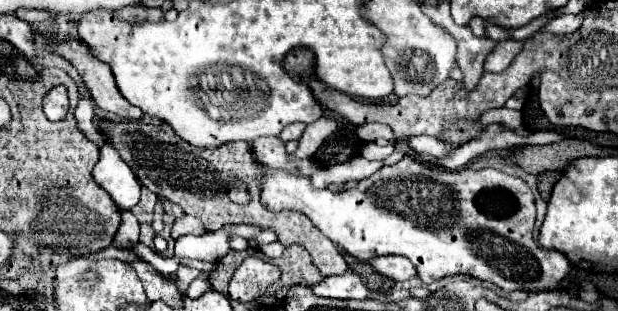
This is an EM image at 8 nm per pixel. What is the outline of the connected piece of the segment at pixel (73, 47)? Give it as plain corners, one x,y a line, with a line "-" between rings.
71,40
69,44
61,44
57,46
57,52
61,56
65,56
81,74
85,86
89,88
95,104
111,114
117,114
119,118
127,118
127,120
141,120
145,114
135,108
133,104
129,104
123,94
119,92
113,72
109,68
109,64
101,62
99,58
95,58
85,44
79,44
77,40

